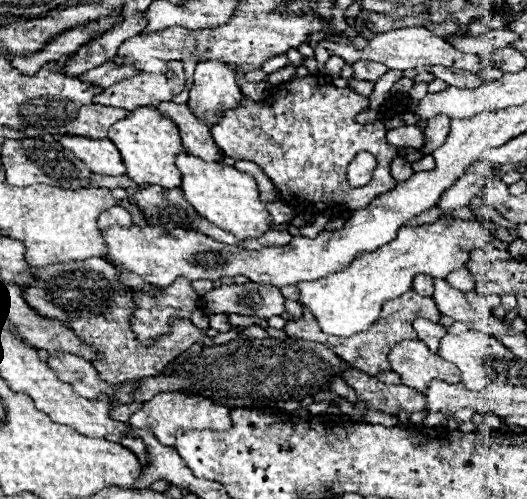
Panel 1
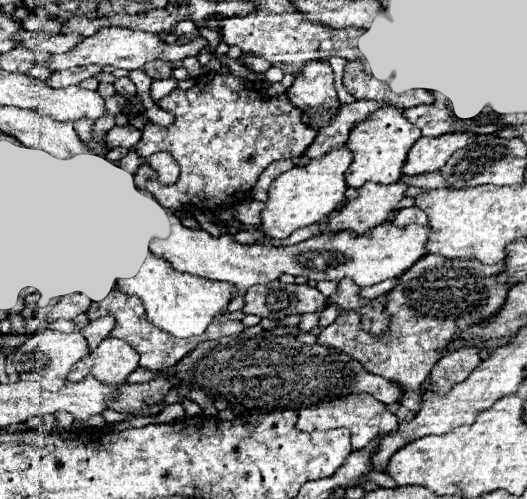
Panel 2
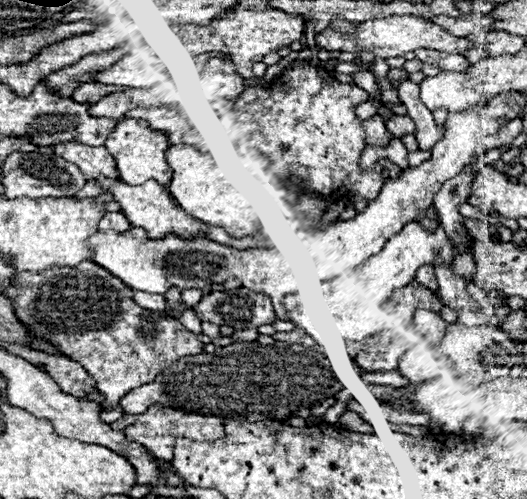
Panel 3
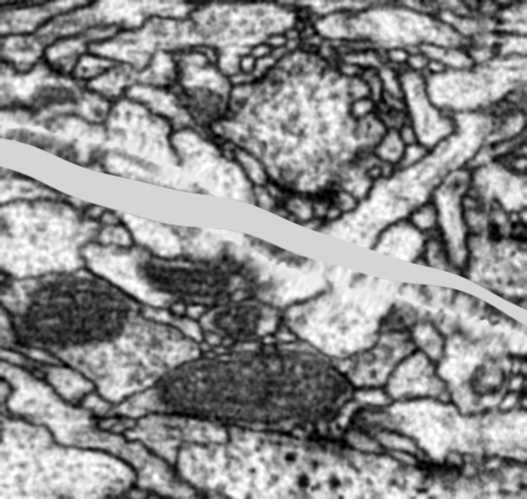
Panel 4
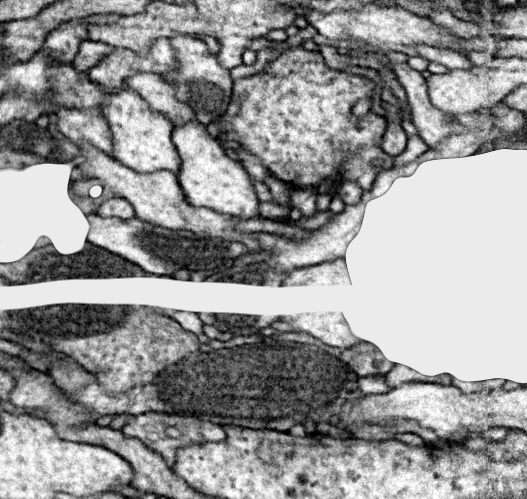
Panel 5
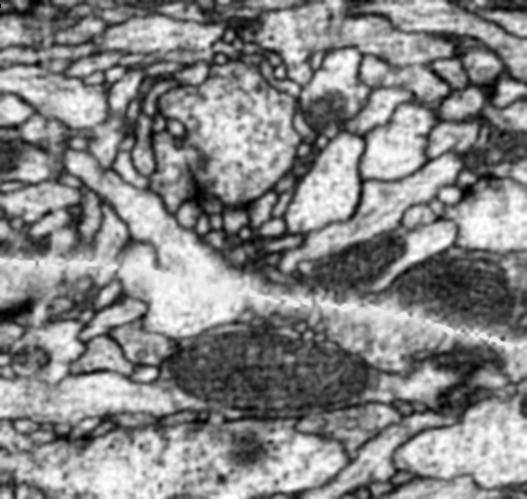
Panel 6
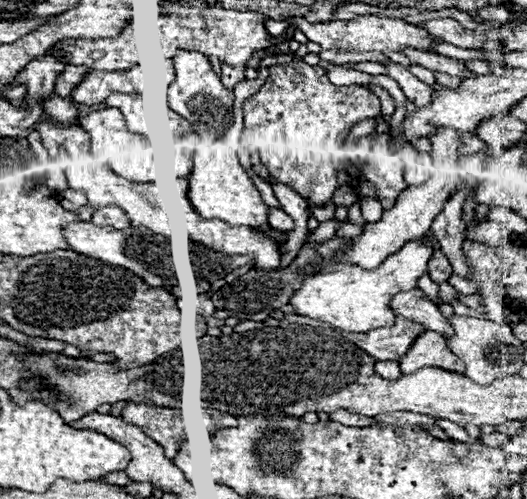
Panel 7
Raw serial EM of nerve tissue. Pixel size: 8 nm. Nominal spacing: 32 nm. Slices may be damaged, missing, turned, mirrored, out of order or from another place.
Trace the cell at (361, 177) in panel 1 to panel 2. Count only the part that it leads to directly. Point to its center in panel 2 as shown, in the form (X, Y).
(167, 171)

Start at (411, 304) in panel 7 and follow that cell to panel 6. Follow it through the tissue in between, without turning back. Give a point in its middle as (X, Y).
(125, 309)

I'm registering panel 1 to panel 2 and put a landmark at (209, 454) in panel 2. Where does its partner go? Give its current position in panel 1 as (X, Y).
(317, 454)

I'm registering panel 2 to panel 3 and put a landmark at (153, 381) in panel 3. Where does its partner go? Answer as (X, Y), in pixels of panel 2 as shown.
(370, 371)

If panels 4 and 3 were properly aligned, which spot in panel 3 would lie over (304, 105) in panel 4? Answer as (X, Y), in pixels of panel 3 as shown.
(311, 109)

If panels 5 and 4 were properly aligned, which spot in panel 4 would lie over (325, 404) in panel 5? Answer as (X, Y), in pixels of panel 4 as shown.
(323, 410)

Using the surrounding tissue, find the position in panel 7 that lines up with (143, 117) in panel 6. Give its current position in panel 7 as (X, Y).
(397, 116)

